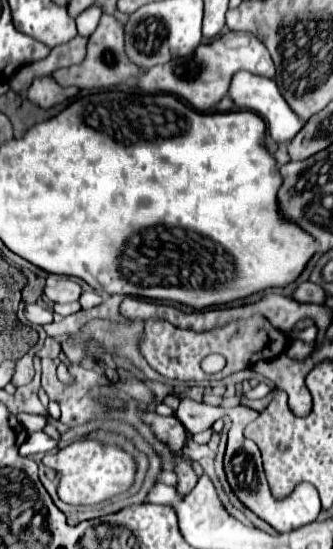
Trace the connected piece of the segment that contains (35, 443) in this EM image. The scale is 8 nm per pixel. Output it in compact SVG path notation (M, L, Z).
M44 431L34 432L28 436L24 445L20 447L20 455L28 457L28 455L36 455L36 453L48 453L57 447L57 442L50 439Z

